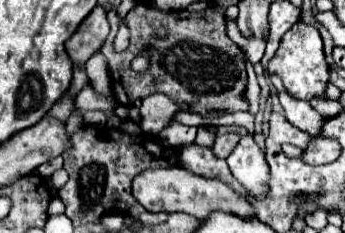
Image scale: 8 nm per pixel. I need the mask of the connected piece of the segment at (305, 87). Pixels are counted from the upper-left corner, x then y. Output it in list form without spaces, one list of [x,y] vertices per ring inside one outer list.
[[[297,22],[295,26],[291,26],[287,30],[287,34],[281,38],[281,44],[275,52],[275,56],[269,60],[269,72],[277,74],[287,92],[299,100],[309,100],[313,96],[323,96],[325,90],[325,82],[329,80],[329,66],[325,62],[325,54],[323,54],[323,42],[319,32],[309,26],[309,24],[301,24]]]

